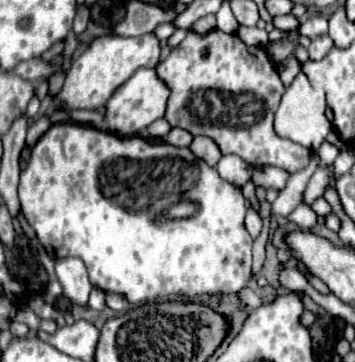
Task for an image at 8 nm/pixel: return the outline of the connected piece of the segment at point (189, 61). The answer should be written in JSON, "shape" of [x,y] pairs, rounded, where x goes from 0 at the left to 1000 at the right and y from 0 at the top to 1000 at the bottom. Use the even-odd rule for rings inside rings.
{"shape":[[[594,80],[583,91],[527,86],[527,102],[437,185],[437,196],[482,246],[482,268],[470,279],[476,307],[465,312],[482,351],[527,356],[538,373],[583,373],[617,401],[628,428],[673,428],[713,461],[763,456],[831,478],[870,456],[870,412],[825,395],[820,384],[797,384],[769,362],[769,312],[786,296],[803,240],[746,130],[696,130],[662,91],[628,91],[623,80]]]}

